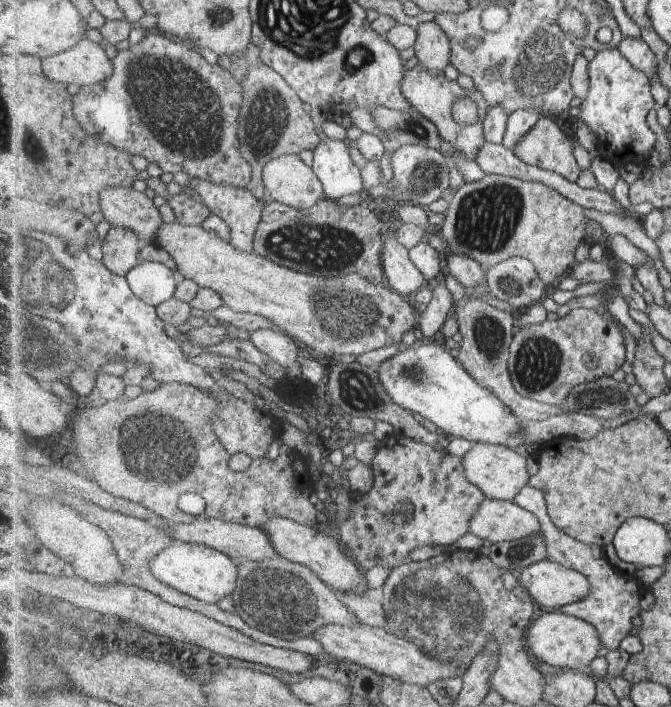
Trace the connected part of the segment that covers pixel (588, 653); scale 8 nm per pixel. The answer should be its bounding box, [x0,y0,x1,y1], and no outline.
[527,610,602,670]

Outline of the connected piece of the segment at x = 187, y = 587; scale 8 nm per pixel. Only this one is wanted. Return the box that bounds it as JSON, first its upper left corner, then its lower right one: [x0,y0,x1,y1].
[151,541,239,604]

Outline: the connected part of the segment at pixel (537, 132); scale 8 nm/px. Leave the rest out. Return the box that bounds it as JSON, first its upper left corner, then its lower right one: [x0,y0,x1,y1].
[511,115,582,183]

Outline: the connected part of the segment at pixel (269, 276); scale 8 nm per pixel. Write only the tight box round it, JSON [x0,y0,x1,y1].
[154,221,421,360]

